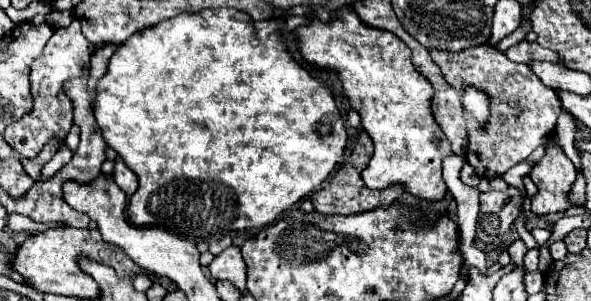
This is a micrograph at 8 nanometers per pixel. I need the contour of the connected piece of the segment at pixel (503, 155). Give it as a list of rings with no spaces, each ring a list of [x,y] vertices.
[[[483,44],[475,48],[465,48],[461,52],[443,52],[429,50],[435,64],[445,74],[445,80],[463,94],[465,82],[477,86],[479,90],[489,94],[491,114],[487,124],[481,128],[475,120],[467,118],[467,134],[469,146],[465,160],[475,168],[477,176],[483,178],[499,178],[509,168],[525,160],[537,146],[547,142],[553,134],[555,120],[561,114],[561,102],[555,90],[549,90],[527,64],[517,64],[505,58],[503,52]]]

